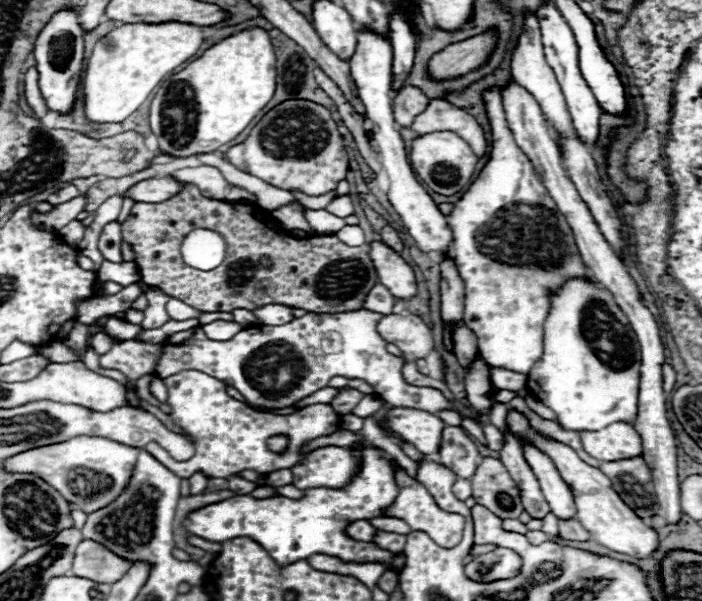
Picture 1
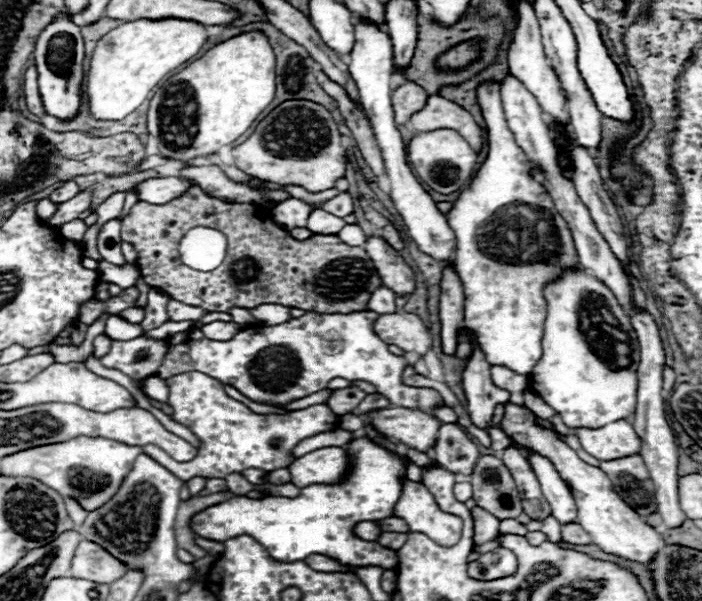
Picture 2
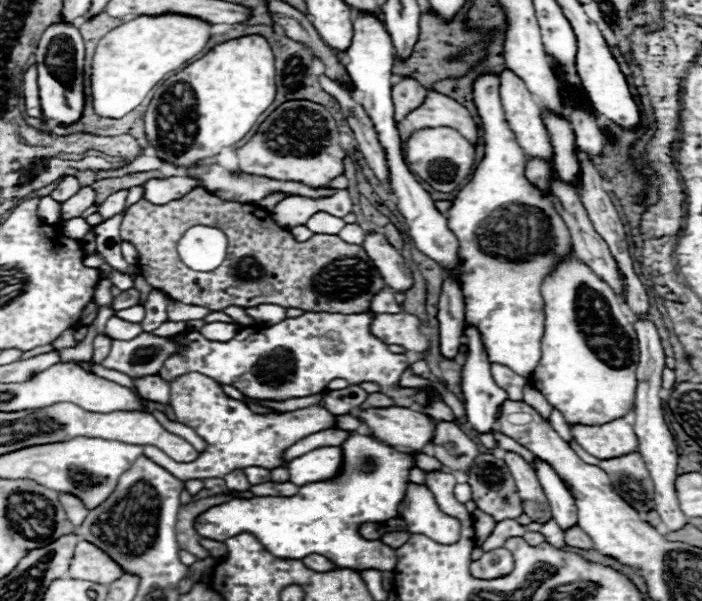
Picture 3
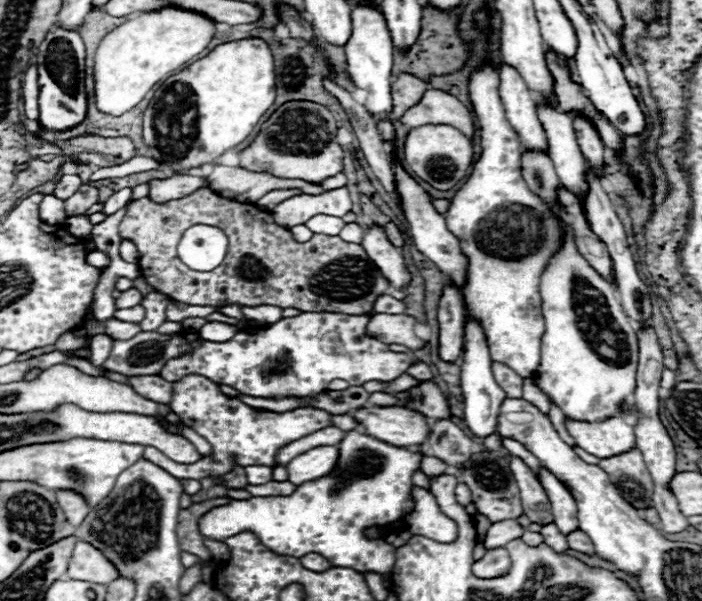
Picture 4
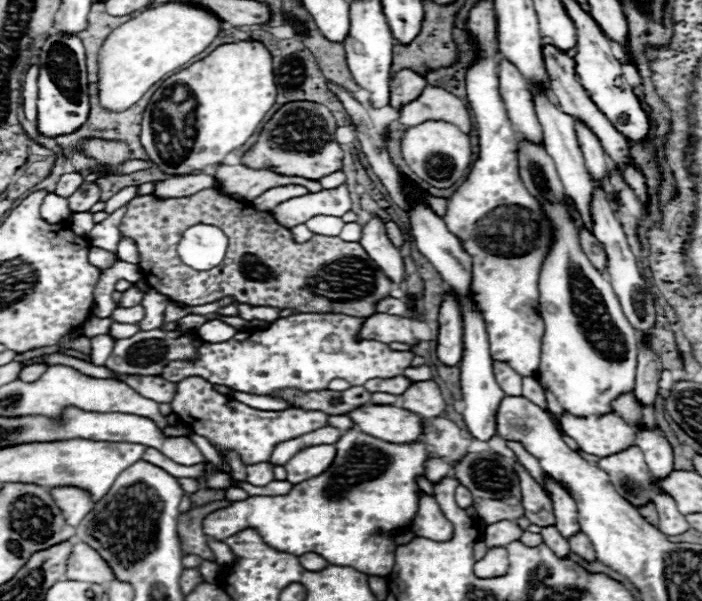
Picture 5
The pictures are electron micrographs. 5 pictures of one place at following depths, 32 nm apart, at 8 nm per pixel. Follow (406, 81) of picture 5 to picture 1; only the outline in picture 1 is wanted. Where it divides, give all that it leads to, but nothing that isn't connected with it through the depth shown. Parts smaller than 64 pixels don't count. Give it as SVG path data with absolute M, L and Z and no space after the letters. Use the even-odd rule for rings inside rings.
M404 86L398 94L394 94L392 104L394 104L396 122L400 126L412 126L414 118L426 110L428 98L422 94L422 90L414 86Z

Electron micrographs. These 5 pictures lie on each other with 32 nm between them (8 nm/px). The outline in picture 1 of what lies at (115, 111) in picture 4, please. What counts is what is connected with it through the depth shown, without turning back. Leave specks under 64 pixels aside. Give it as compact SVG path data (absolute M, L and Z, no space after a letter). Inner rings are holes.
M124 24L108 32L98 40L86 64L82 80L86 118L96 124L126 120L174 68L196 54L202 40L202 28L192 24Z

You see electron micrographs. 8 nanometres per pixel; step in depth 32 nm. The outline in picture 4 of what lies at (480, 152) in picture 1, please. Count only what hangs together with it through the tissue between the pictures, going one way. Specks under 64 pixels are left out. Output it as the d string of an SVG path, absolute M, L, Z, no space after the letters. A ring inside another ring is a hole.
M426 90L424 100L412 106L400 122L412 128L420 128L424 124L448 124L458 128L470 140L474 138L476 130L468 108L454 96L444 94L440 90Z

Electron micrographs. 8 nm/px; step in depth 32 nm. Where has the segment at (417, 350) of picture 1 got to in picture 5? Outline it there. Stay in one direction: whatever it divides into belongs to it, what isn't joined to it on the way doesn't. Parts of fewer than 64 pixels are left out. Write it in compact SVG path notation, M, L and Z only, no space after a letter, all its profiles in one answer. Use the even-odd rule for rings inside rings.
M372 314L366 318L364 328L358 338L372 338L384 344L404 342L408 346L416 344L416 336L412 334L412 318L406 316L388 316L388 314Z

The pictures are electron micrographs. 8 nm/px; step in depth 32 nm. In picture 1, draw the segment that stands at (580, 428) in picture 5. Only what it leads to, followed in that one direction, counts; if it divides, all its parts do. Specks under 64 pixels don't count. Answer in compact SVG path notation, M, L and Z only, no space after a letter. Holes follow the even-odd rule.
M616 422L600 432L582 432L580 438L584 450L600 462L642 456L642 440L632 424Z

